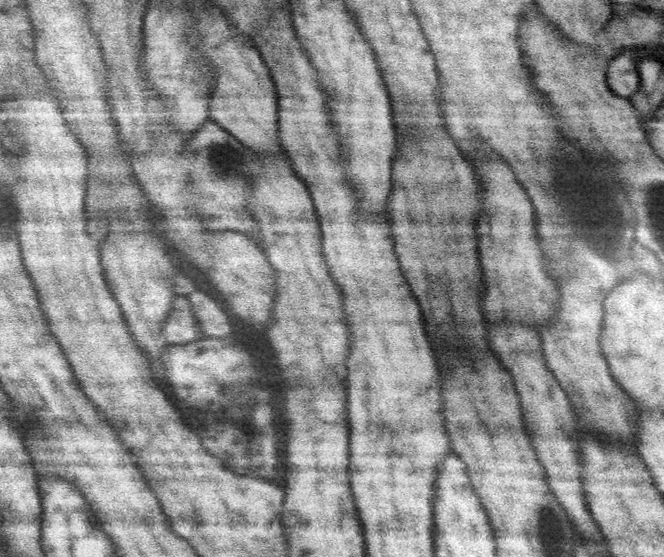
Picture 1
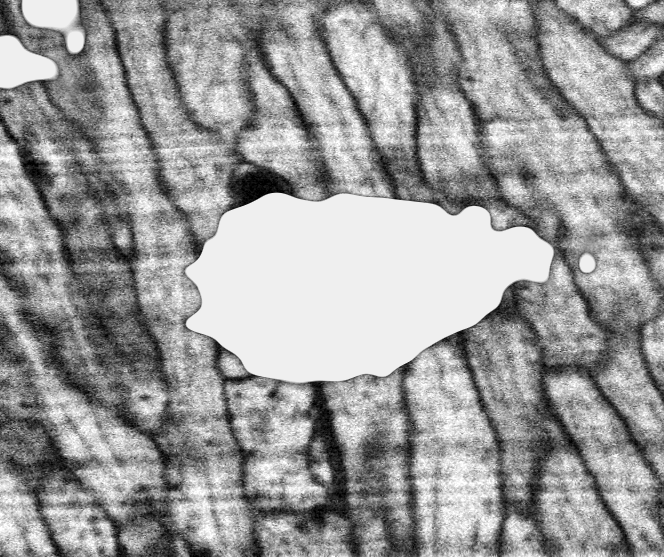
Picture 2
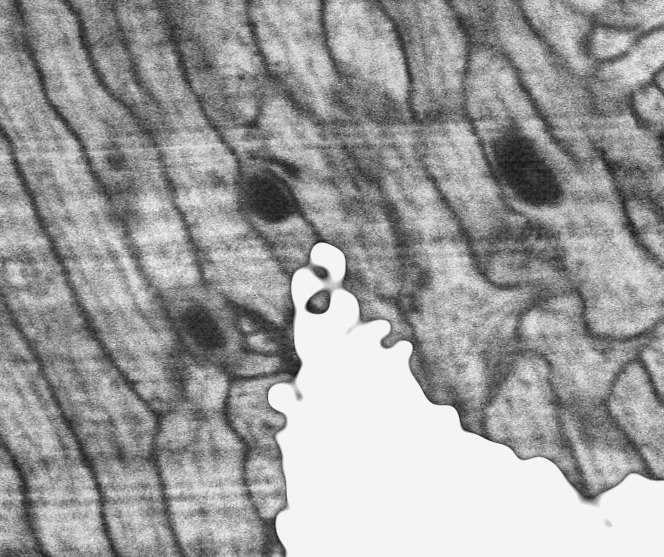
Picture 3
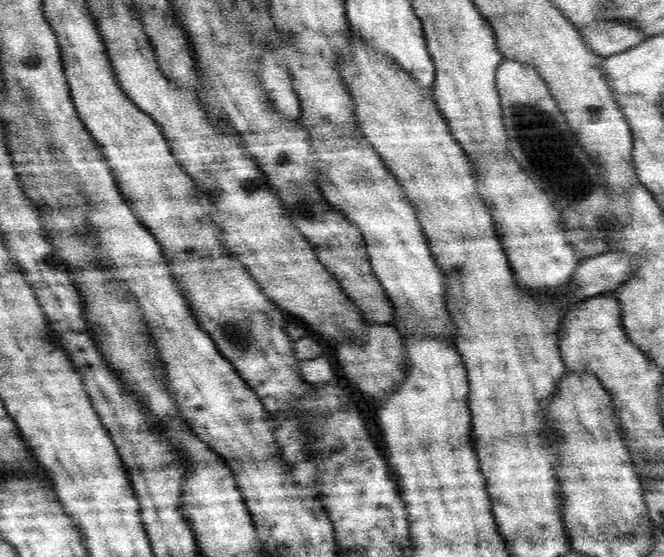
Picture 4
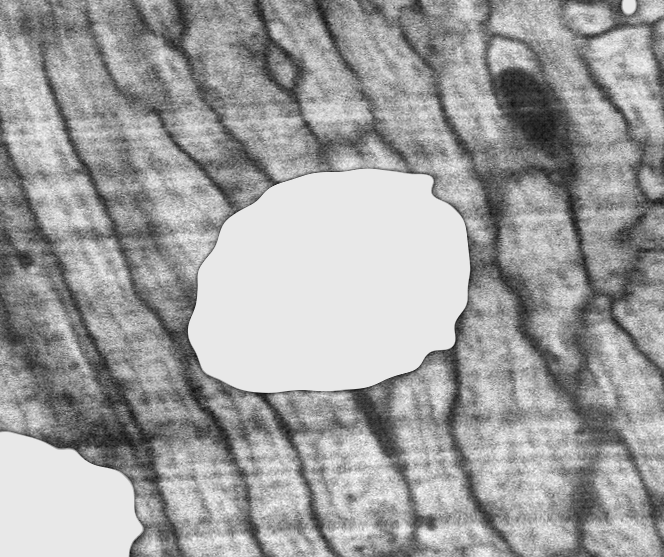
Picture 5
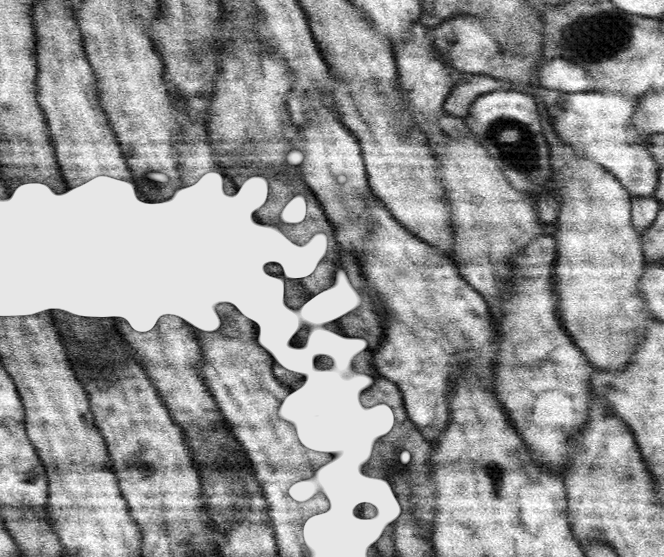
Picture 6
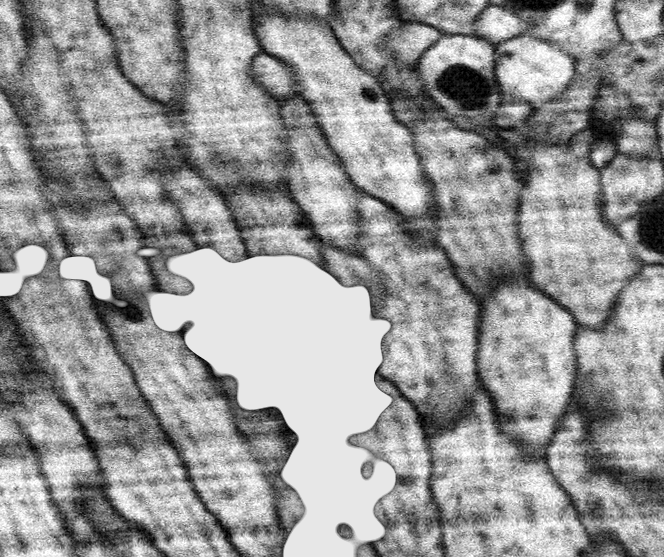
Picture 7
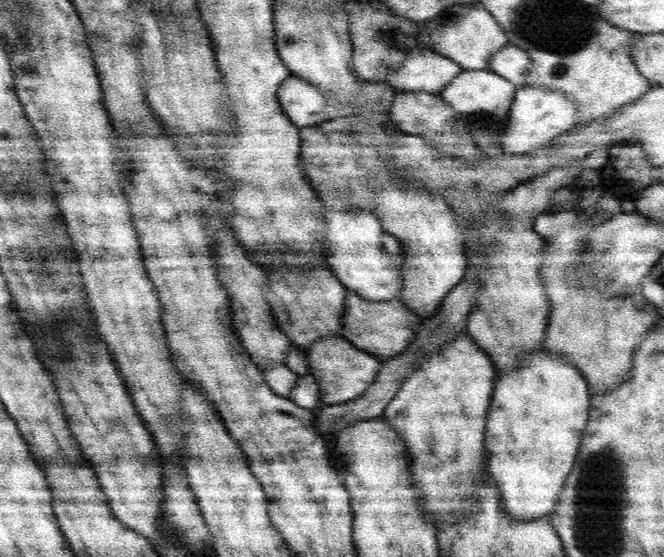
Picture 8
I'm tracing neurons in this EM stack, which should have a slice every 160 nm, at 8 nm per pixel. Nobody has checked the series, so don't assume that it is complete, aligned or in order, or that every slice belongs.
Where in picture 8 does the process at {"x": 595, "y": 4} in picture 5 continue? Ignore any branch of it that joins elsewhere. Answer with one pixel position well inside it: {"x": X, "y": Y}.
{"x": 509, "y": 61}

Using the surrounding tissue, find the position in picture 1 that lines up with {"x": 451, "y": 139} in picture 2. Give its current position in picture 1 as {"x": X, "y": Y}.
{"x": 418, "y": 117}

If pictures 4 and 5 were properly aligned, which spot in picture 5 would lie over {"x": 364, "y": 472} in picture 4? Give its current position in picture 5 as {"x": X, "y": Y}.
{"x": 355, "y": 448}

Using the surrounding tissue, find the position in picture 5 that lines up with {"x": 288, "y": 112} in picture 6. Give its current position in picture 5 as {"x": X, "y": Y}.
{"x": 290, "y": 71}

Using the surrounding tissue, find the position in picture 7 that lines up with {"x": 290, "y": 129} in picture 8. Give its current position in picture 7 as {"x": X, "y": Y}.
{"x": 266, "y": 99}

